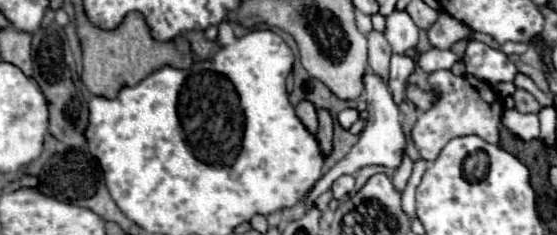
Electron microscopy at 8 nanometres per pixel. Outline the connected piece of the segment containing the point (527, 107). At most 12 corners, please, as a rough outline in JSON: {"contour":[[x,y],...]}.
{"contour":[[516,89],[514,109],[538,113],[540,105],[524,89]]}

